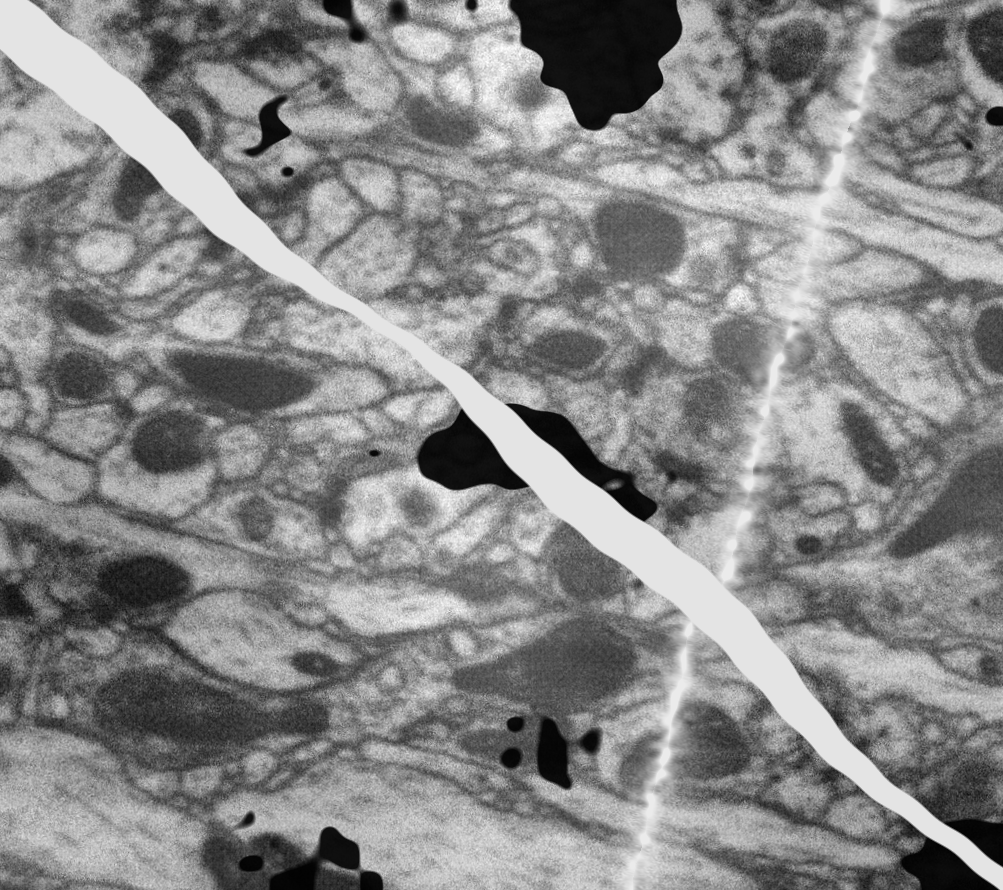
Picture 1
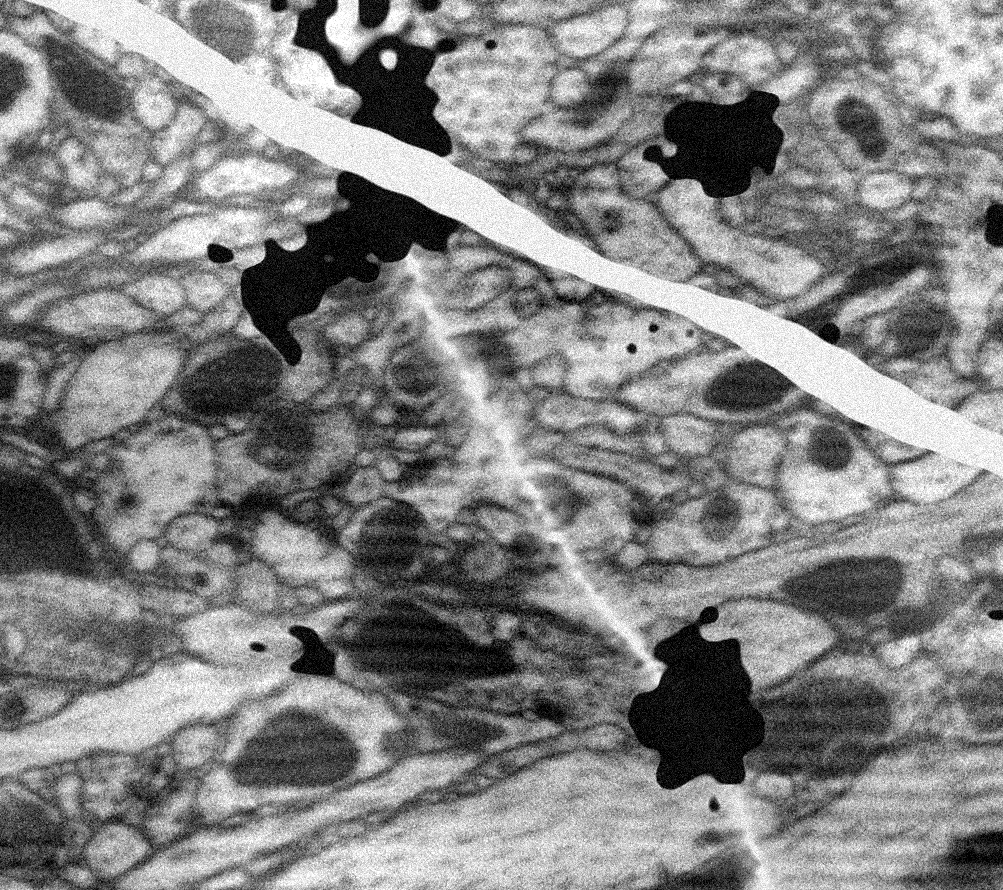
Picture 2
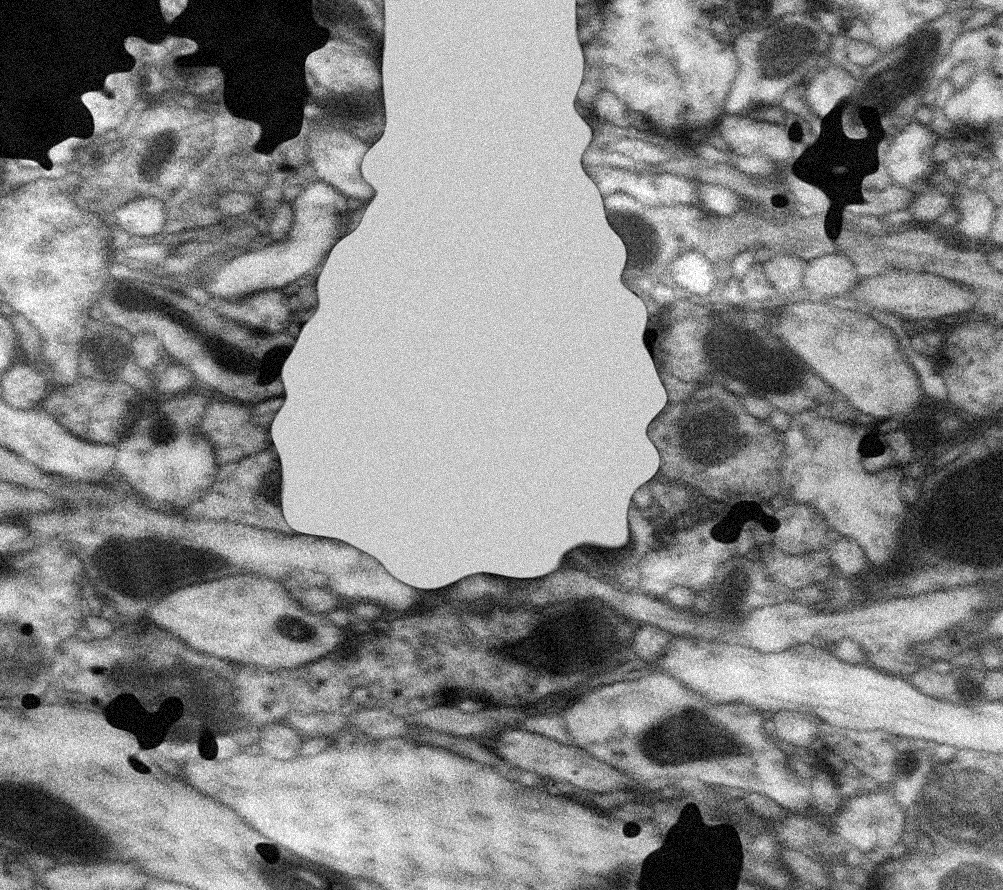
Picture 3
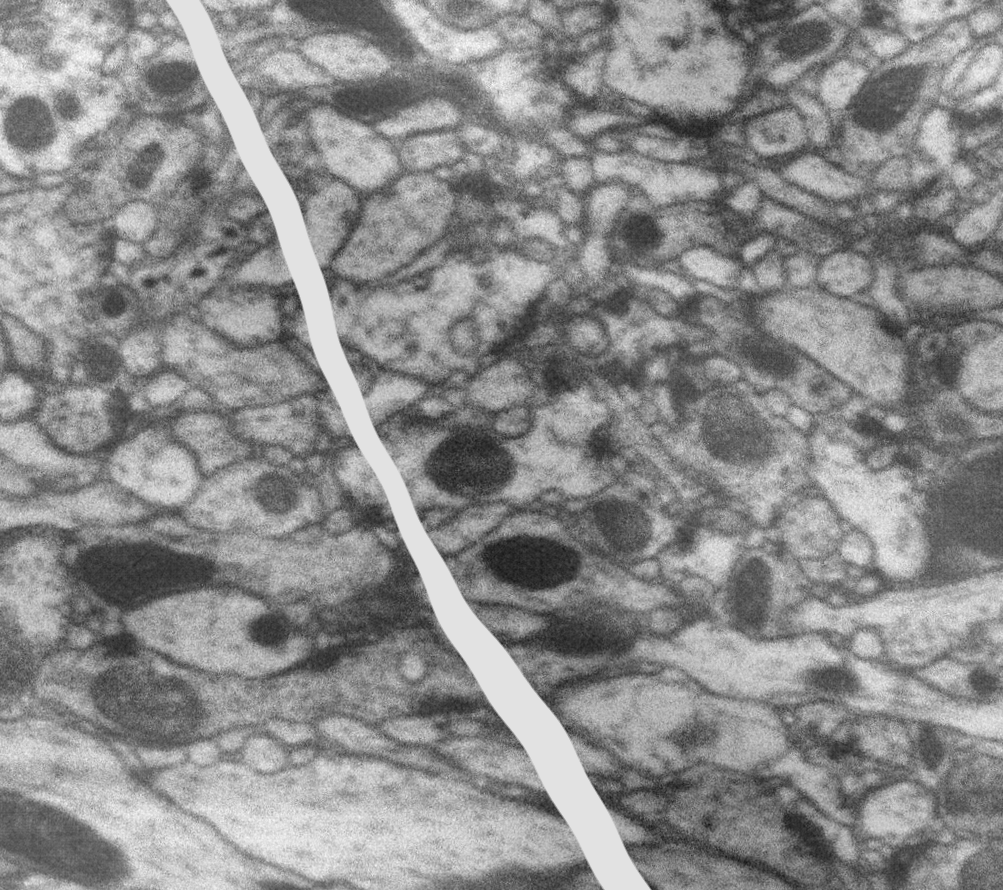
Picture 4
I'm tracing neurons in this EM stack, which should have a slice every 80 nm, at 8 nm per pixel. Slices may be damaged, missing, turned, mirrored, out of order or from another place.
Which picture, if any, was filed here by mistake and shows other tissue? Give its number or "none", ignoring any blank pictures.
none

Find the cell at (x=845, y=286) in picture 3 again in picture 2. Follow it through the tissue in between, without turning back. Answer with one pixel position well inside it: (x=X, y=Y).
(x=159, y=295)

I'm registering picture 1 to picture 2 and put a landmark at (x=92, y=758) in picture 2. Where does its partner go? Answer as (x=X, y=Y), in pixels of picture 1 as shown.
(x=903, y=712)

